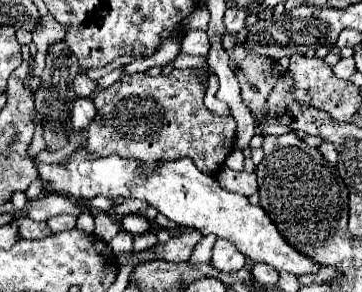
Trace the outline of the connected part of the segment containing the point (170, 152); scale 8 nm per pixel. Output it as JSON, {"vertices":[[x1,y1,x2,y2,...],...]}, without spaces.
{"vertices":[[174,69,170,71,170,75,148,75,148,73,132,73,132,75,124,75,120,81,116,81,114,85,106,87,106,89,98,89,92,95,92,101,98,109,98,115,94,117,94,123,90,123,88,129,84,129,86,133,86,149,90,149,90,153,94,155,128,155,128,157,136,157,140,161,144,161,146,169,154,169,154,163,162,161,162,159,182,159,182,157,190,157,194,161,194,165,204,171,214,175,224,159,230,155,230,151,234,149,234,139,236,139,236,121,234,117,220,117,210,113,204,103,204,85,202,81,196,77,194,69]]}

